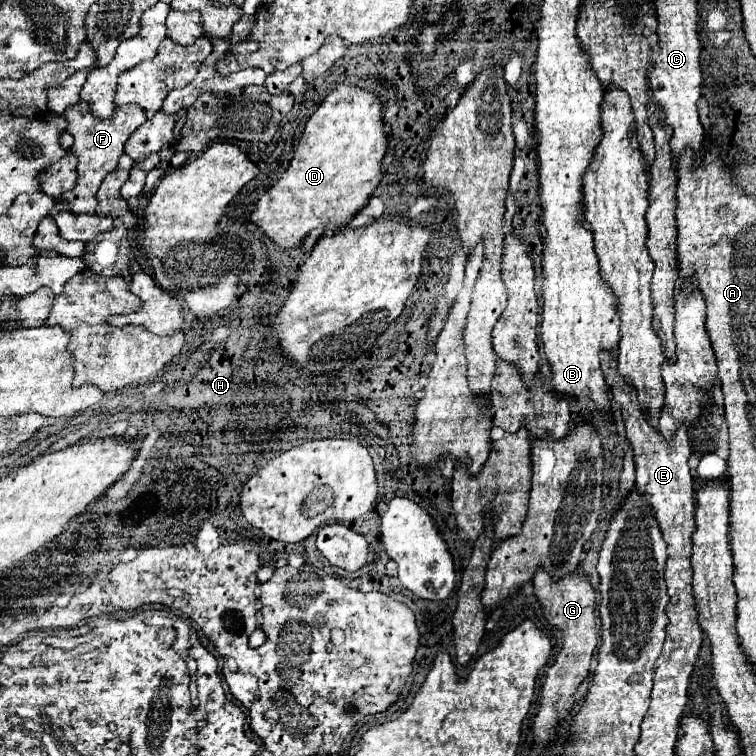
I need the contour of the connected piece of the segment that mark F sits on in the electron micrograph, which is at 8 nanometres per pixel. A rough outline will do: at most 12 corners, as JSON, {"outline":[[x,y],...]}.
{"outline":[[88,101],[64,111],[76,187],[62,195],[72,211],[94,213],[96,191],[116,169],[124,143],[146,121],[122,105],[96,119]]}

